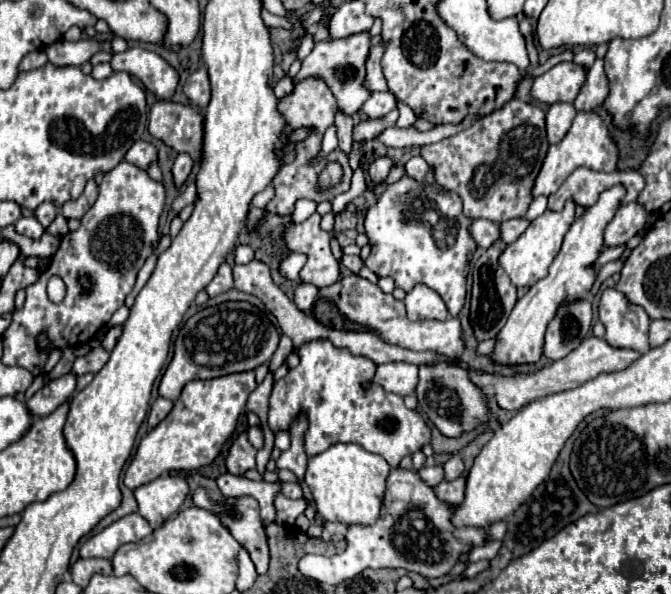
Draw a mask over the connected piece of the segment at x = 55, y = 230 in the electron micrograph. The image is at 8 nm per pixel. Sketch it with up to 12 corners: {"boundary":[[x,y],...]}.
{"boundary":[[62,214],[46,228],[54,236],[66,236],[68,226]]}

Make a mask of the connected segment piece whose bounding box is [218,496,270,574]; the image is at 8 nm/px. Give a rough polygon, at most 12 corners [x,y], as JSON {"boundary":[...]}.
{"boundary":[[224,498],[220,522],[264,574],[270,555],[258,500]]}

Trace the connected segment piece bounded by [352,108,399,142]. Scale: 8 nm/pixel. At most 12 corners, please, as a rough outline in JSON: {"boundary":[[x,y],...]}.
{"boundary":[[397,108],[380,118],[368,118],[354,126],[356,142],[378,138],[386,128],[396,126]]}

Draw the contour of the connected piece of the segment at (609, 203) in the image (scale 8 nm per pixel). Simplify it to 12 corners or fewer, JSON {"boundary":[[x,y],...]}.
{"boundary":[[622,186],[570,226],[548,276],[516,302],[492,358],[538,362],[564,300],[590,294]]}

